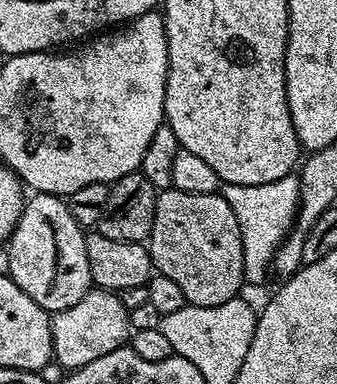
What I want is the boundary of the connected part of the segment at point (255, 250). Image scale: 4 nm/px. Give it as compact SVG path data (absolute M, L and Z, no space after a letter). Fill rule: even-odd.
M292 174L277 182L265 182L261 186L237 186L223 184L221 195L229 206L233 206L233 214L237 214L237 226L241 226L241 250L243 251L243 278L248 285L259 284L272 271L275 263L275 252L283 239L291 231L295 214L299 211L299 178Z

